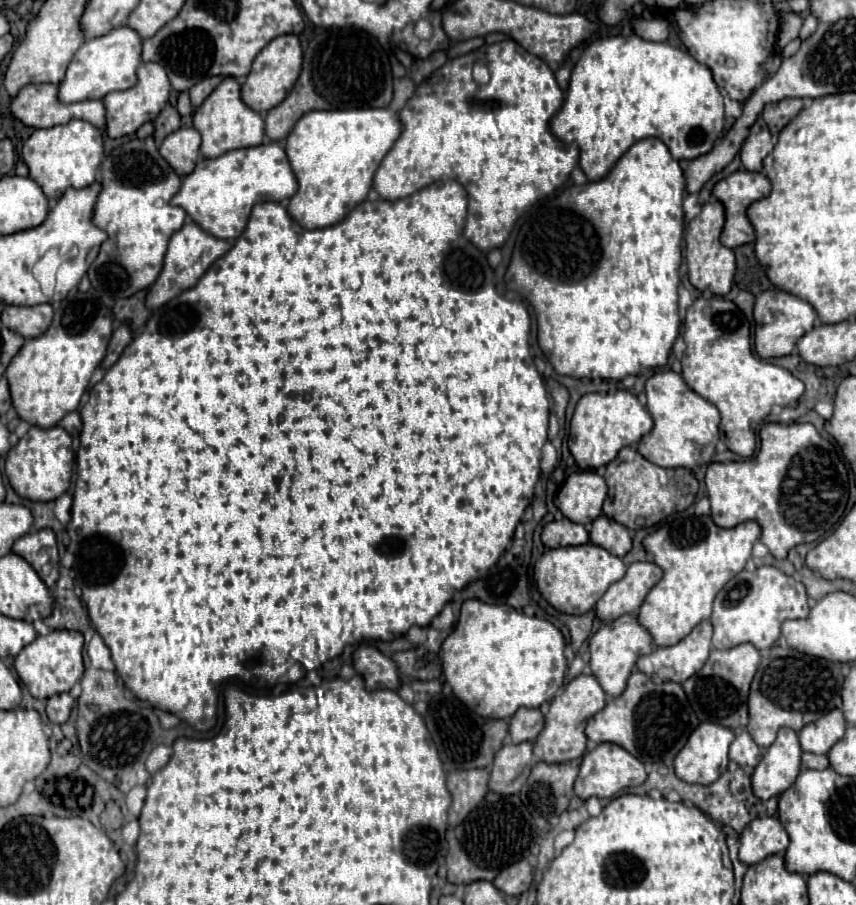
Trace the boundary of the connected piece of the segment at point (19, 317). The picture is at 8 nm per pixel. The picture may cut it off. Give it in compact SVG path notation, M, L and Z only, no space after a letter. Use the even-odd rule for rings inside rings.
M37 304L37 306L7 306L1 314L1 320L7 328L21 334L25 340L41 336L51 320L53 308L51 304Z

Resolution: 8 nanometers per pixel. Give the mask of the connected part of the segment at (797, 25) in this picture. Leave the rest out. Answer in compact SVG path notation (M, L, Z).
M787 12L781 14L781 22L779 22L779 36L777 36L777 48L783 48L785 44L789 44L791 40L795 40L799 36L803 18L795 12Z

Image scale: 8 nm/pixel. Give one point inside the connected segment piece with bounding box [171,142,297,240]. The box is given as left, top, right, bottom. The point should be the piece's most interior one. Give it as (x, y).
(218, 195)

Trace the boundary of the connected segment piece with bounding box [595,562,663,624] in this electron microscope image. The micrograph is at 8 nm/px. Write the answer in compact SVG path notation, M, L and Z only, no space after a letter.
M635 562L625 576L611 584L595 604L595 614L601 622L611 622L623 614L637 614L647 592L661 580L663 572L653 562Z

